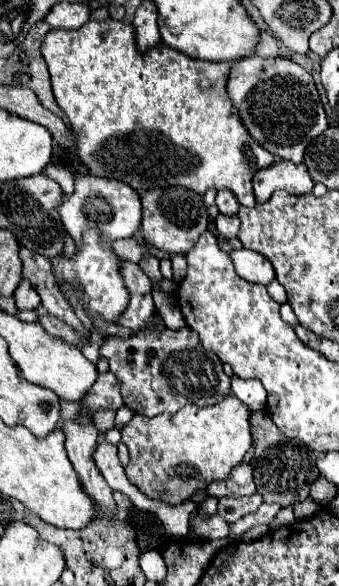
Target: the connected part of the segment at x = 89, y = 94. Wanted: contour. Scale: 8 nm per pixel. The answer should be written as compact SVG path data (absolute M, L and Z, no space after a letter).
M111 18L105 22L91 20L89 24L85 24L79 30L51 30L45 36L41 52L43 52L43 58L45 58L49 74L51 74L51 86L53 86L55 100L61 106L61 110L67 114L73 132L77 132L77 154L79 154L81 162L89 168L89 174L121 180L121 182L129 184L131 188L135 188L137 192L145 192L155 186L185 186L185 188L193 188L199 194L205 194L207 188L211 188L211 186L217 190L229 188L237 196L241 206L249 206L249 208L255 206L251 180L257 170L271 166L275 158L271 152L265 152L265 148L261 148L261 144L257 144L249 136L249 132L245 132L245 126L241 124L241 118L237 116L237 110L233 108L233 104L229 100L227 76L229 76L229 68L235 64L233 60L229 60L229 64L209 64L205 60L193 60L193 58L169 48L167 44L159 44L157 48L149 48L149 50L141 52L135 42L133 24L127 24L121 20L111 20Z

